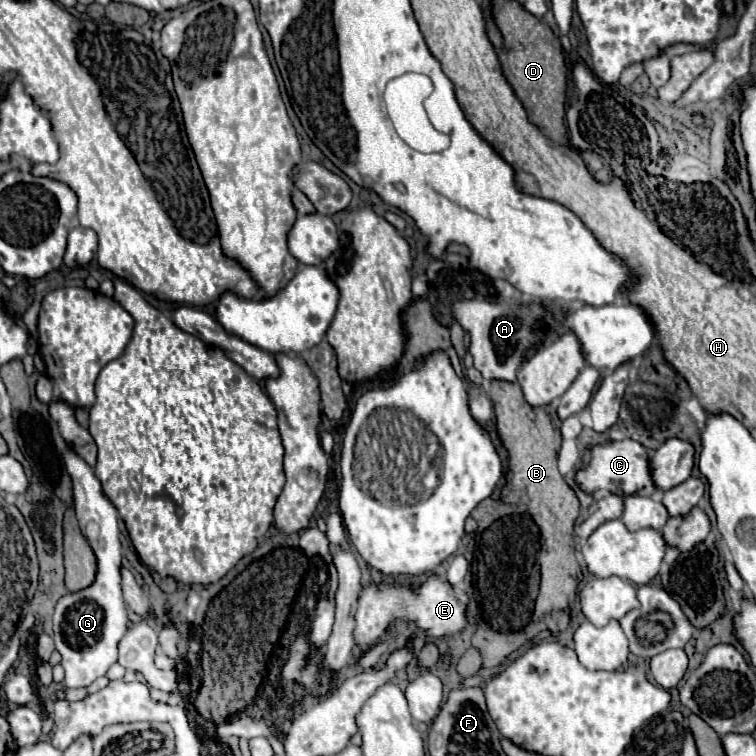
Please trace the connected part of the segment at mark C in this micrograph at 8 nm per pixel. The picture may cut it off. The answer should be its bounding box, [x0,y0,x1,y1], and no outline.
[575,440,655,496]

